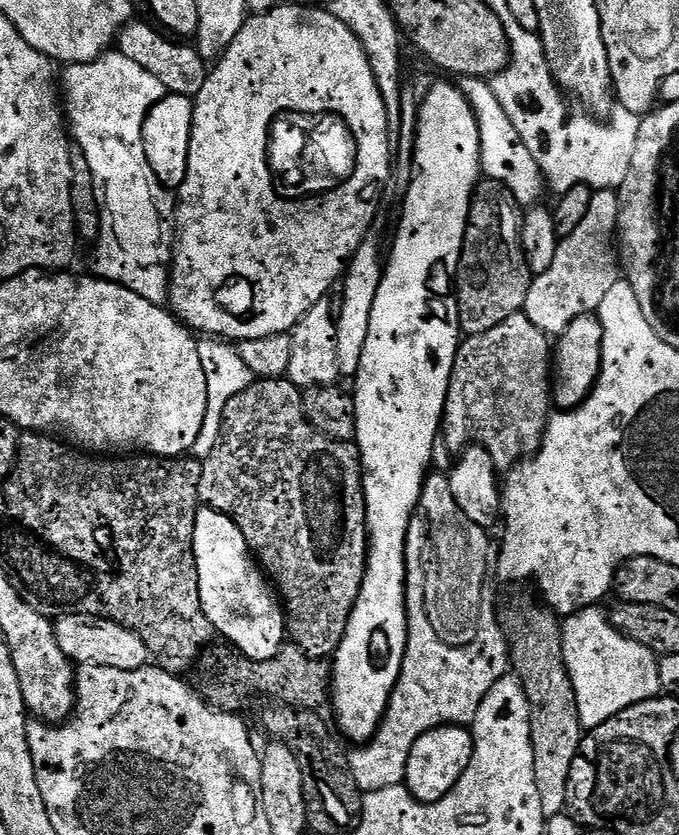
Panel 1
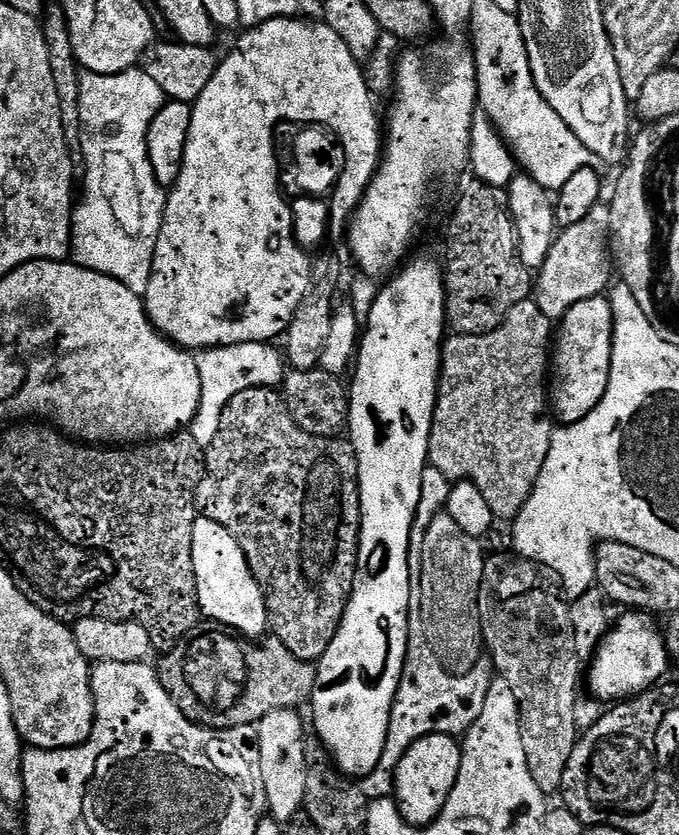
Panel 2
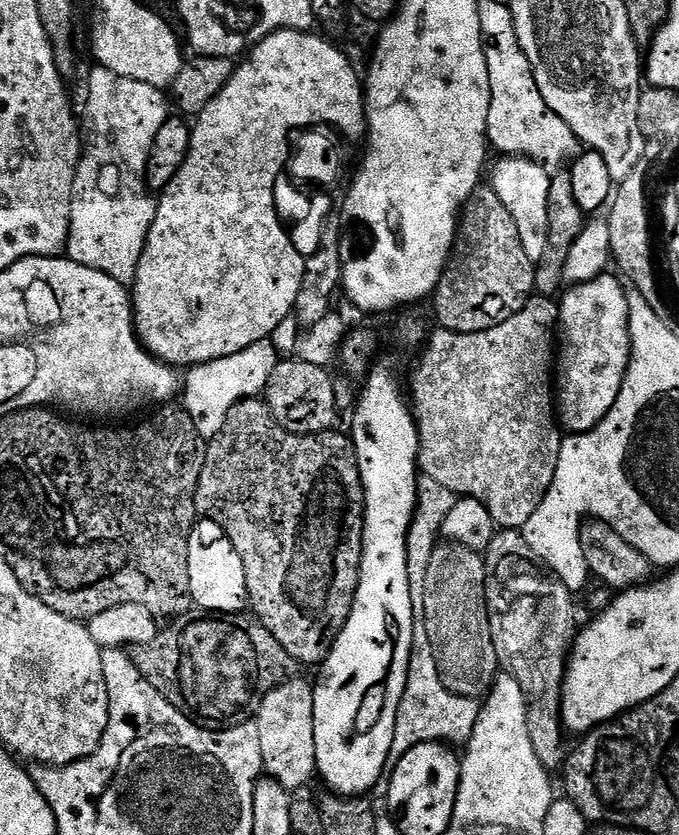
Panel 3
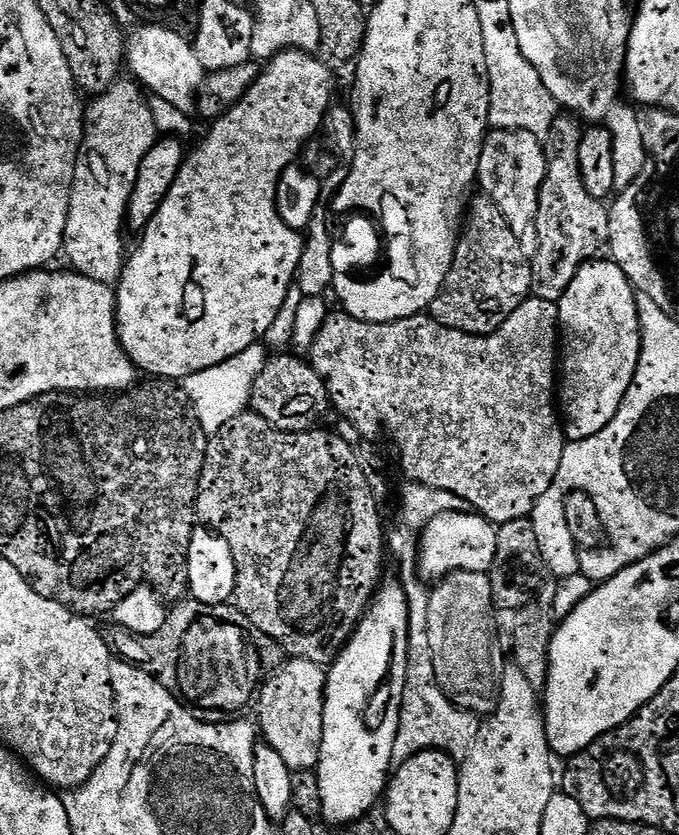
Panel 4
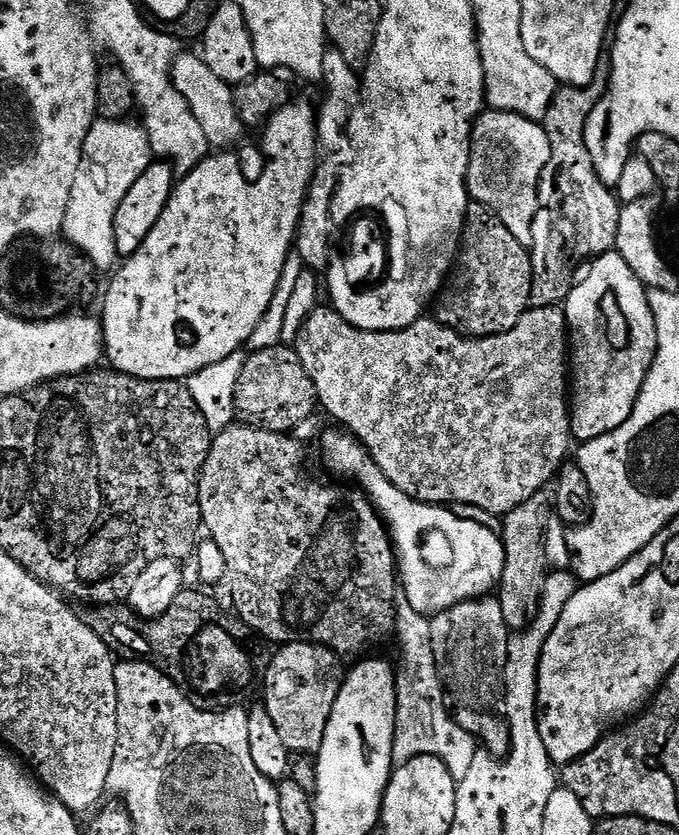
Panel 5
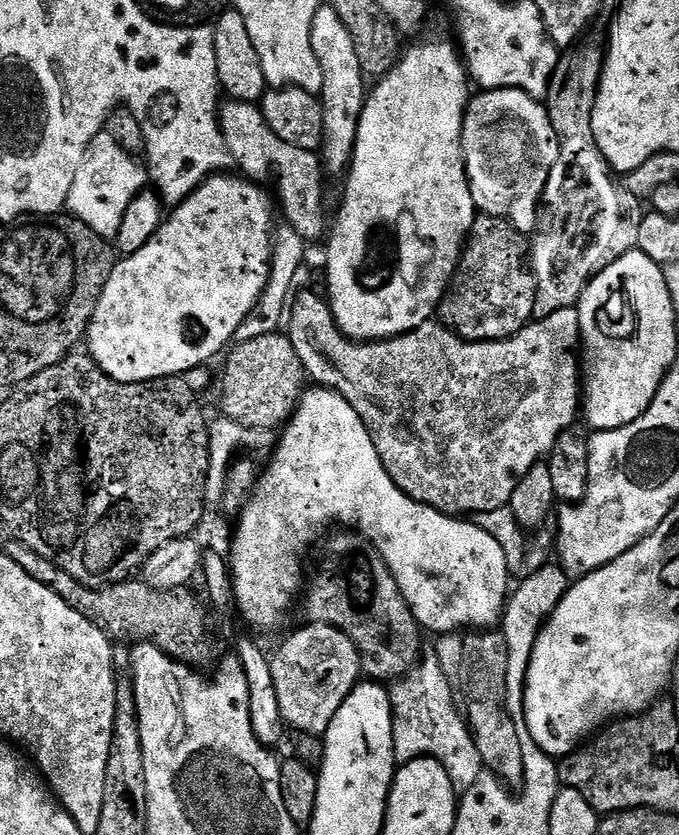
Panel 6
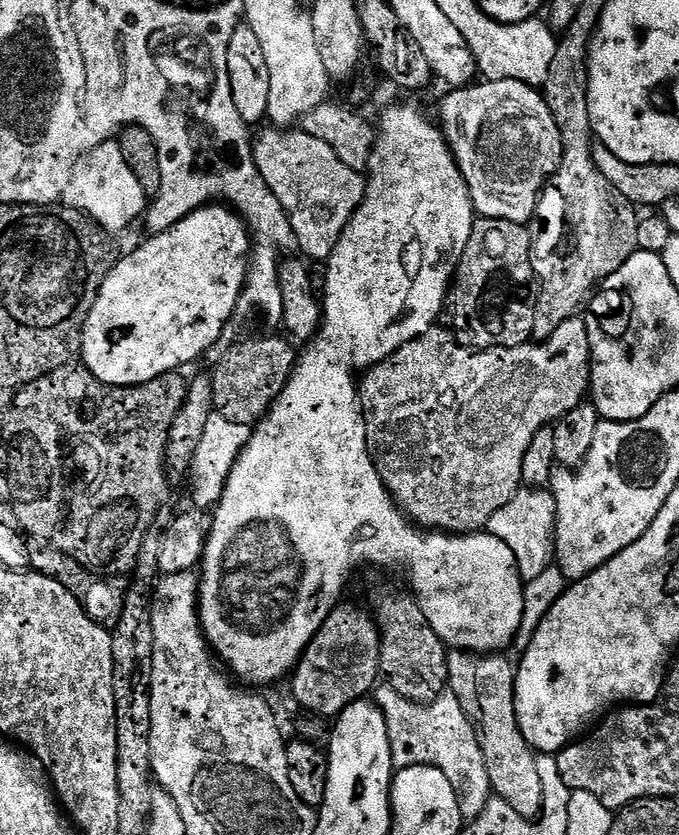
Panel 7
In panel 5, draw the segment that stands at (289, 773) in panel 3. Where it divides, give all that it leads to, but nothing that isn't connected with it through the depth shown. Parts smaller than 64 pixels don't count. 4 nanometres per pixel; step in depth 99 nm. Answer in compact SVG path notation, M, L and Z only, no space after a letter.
M286 644L275 651L276 656L274 652L268 661L268 671L262 677L264 694L268 698L266 710L276 719L289 753L319 753L346 668L340 665L341 657L331 647L322 644Z

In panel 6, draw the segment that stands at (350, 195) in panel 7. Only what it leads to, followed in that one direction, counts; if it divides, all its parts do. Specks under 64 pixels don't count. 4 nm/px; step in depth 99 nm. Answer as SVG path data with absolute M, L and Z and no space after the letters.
M232 100L221 107L220 129L228 143L233 161L241 173L253 182L276 179L276 192L284 207L287 227L294 229L306 242L323 241L330 228L330 212L324 209L324 176L326 169L316 152L292 146L270 130L263 111L256 104Z

